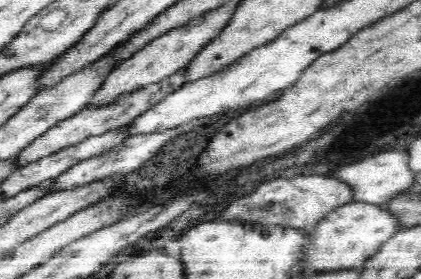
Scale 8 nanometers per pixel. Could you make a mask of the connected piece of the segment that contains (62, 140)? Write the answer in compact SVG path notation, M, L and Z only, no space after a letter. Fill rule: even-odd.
M186 67L180 68L172 75L163 77L157 82L146 84L144 87L131 92L126 92L126 95L118 96L118 99L102 104L101 107L87 106L76 115L70 116L68 119L63 119L60 123L46 131L44 135L40 135L32 143L29 143L28 147L25 147L16 156L18 158L16 168L24 167L30 162L55 154L57 151L69 145L79 144L87 137L102 135L105 131L115 130L116 128L130 124L133 119L136 119L142 113L148 111L148 109L154 107L157 103L160 103L162 99L166 99L170 93L174 93L176 89L180 89L184 85L184 81L186 81Z

